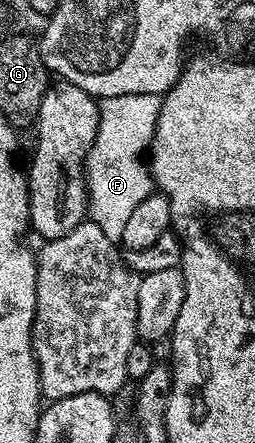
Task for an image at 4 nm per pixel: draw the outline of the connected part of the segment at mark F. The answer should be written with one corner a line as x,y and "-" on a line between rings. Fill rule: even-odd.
132,93
108,97
98,103
98,132
86,153
84,174
88,215
109,239
121,240
131,214
155,190
144,156
154,140
154,126
162,108
157,95

